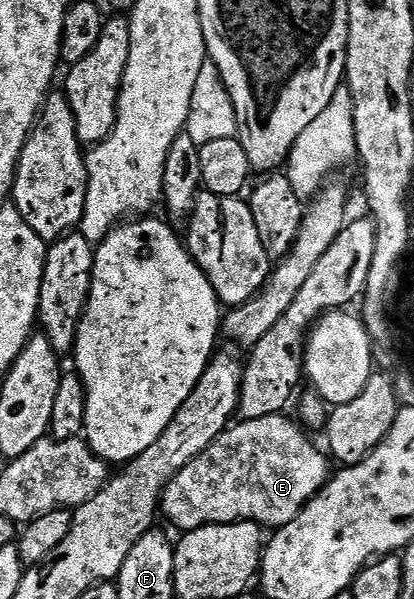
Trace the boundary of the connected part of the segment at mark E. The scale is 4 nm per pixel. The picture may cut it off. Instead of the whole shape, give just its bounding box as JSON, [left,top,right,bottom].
[161,414,330,532]

